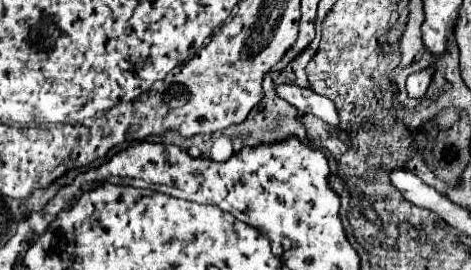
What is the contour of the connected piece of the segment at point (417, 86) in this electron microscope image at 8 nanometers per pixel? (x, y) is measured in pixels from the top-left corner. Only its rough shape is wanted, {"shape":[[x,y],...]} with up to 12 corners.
{"shape":[[432,69],[412,73],[406,81],[410,99],[420,99],[432,77]]}

